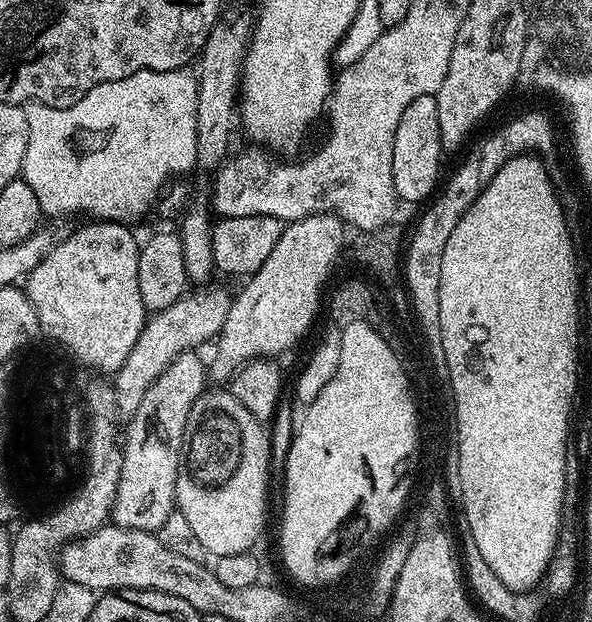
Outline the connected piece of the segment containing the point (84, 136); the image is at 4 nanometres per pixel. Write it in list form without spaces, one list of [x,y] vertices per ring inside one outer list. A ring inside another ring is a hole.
[[[190,69],[132,73],[132,77],[124,77],[120,81],[108,81],[96,85],[88,93],[84,93],[84,97],[80,97],[80,101],[76,101],[70,107],[49,107],[43,103],[27,103],[24,110],[28,121],[28,145],[24,153],[20,177],[30,186],[32,193],[36,193],[36,201],[40,201],[43,216],[74,215],[77,211],[87,211],[90,214],[87,216],[97,217],[102,221],[131,221],[130,219],[138,219],[141,215],[149,213],[150,206],[153,203],[155,206],[159,202],[160,192],[171,182],[169,179],[173,175],[182,175],[185,171],[195,170],[198,159],[196,153],[196,145],[198,144],[197,104],[198,77]]]

